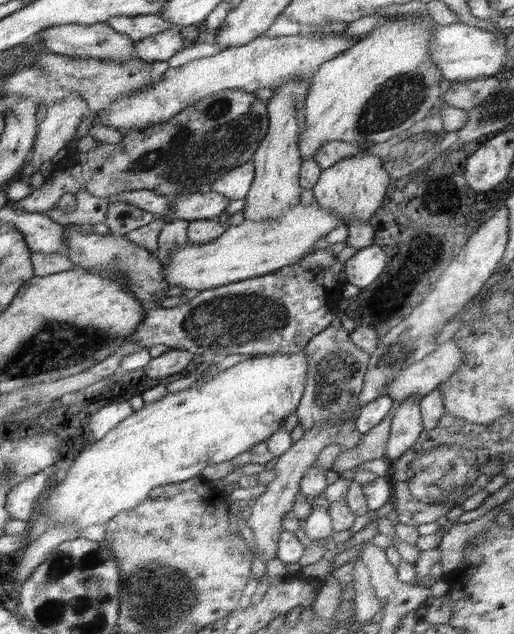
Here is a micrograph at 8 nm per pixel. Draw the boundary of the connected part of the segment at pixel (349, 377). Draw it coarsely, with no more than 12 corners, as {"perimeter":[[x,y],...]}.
{"perimeter":[[345,328],[304,349],[296,414],[307,431],[357,401],[371,354]]}

